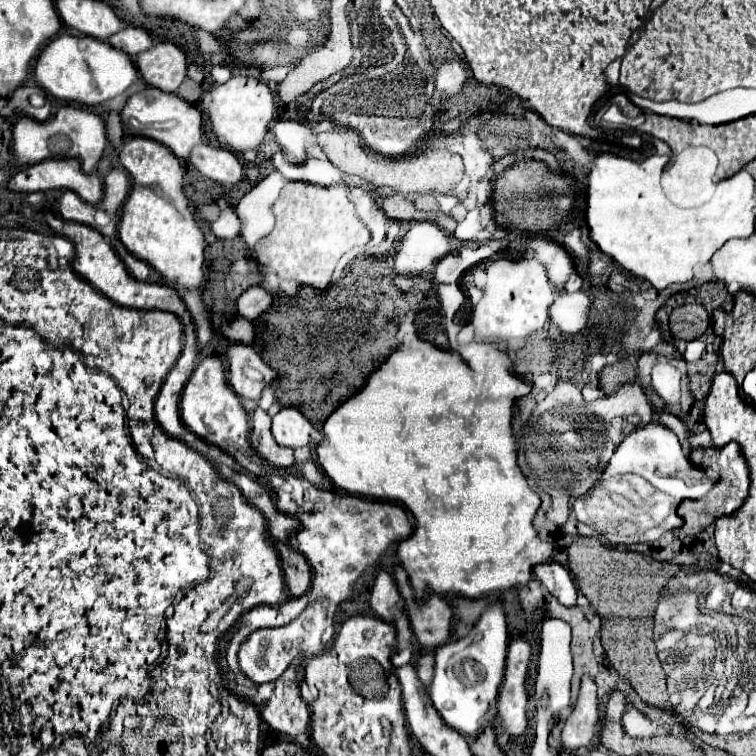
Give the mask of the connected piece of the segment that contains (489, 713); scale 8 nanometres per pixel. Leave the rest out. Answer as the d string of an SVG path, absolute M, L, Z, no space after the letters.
M489 604L489 608L481 614L477 624L471 628L471 632L465 638L457 642L447 642L445 646L439 646L439 650L435 650L435 676L429 696L447 726L455 728L461 734L477 736L481 732L481 726L487 726L495 720L497 694L505 670L505 656L507 656L507 624L501 604Z

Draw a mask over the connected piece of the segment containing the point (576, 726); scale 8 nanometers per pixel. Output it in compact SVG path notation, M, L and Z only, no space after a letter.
M583 676L577 702L575 702L573 712L567 718L563 734L561 734L563 746L569 748L569 750L589 746L589 742L595 734L597 720L599 720L599 714L597 714L597 688L595 688L593 678Z

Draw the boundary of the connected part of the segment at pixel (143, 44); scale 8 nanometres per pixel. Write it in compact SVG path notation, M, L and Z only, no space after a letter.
M127 26L121 32L113 34L109 38L109 44L119 48L119 50L123 50L129 56L135 56L135 54L139 54L143 50L149 50L153 46L153 40L151 40L151 36L143 28Z

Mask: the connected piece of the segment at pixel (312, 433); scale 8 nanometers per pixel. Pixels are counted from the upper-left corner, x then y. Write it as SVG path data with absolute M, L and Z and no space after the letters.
M281 408L273 416L273 438L279 446L299 448L299 446L317 446L323 438L319 430L295 408Z

